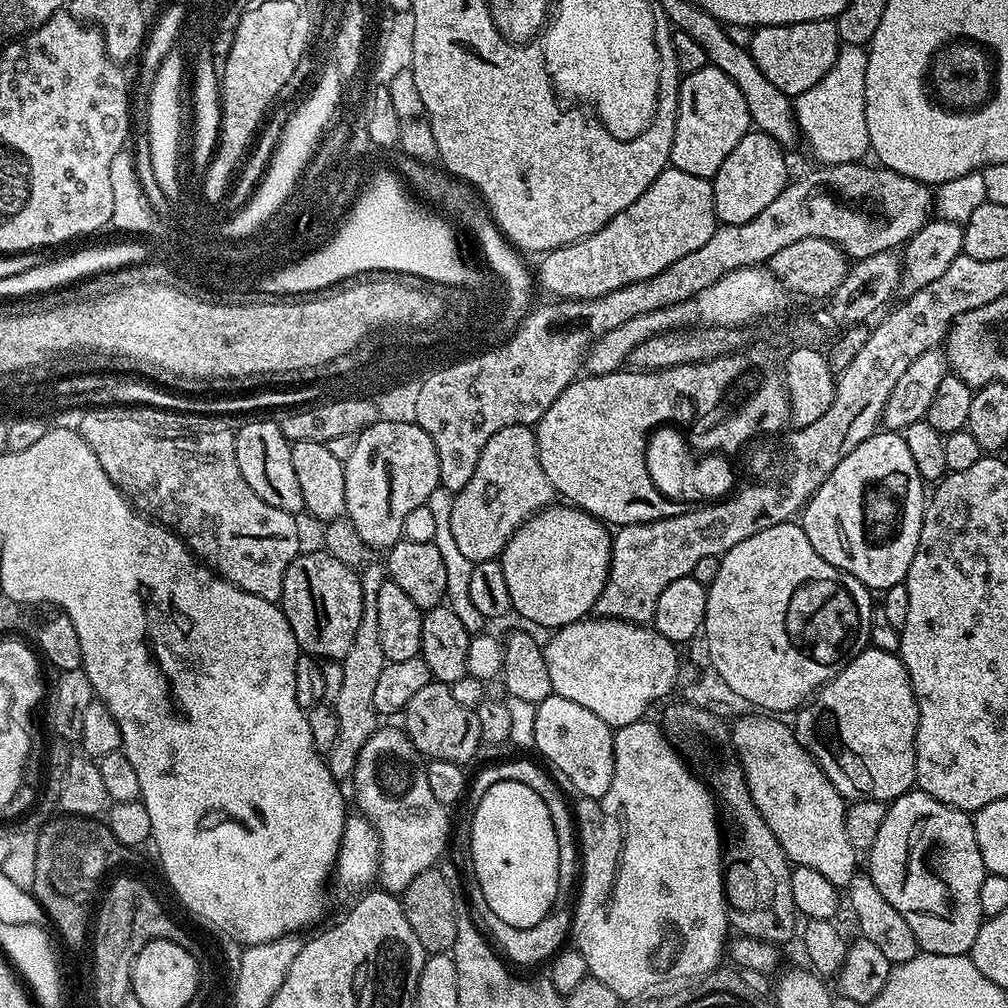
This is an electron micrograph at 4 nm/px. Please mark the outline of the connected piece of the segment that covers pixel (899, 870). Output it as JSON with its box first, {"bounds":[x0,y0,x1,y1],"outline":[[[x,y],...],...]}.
{"bounds":[867,790,986,956],"outline":[[[919,790],[904,792],[888,804],[882,830],[878,830],[878,838],[874,838],[867,853],[867,873],[890,906],[906,918],[910,930],[914,930],[917,945],[930,954],[962,956],[971,953],[974,938],[978,938],[982,923],[980,891],[986,873],[972,822],[969,813],[938,802],[930,794]]]}

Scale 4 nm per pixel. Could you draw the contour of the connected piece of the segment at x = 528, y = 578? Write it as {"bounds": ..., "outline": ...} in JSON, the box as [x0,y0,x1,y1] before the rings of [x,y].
{"bounds":[498,506,613,630],"outline":[[[549,506],[530,520],[508,540],[498,557],[506,578],[511,607],[514,612],[532,624],[541,624],[547,630],[565,628],[575,620],[585,619],[595,609],[598,598],[606,586],[610,562],[612,561],[613,533],[609,525],[575,506],[556,508]]]}

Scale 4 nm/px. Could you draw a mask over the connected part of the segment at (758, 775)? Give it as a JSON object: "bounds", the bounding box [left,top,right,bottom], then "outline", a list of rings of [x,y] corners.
{"bounds":[730,714,858,890],"outline":[[[752,714],[756,716],[744,716],[735,725],[731,725],[730,731],[732,733],[732,745],[736,748],[736,757],[740,759],[740,764],[744,768],[744,777],[748,783],[750,790],[750,798],[754,798],[754,806],[762,814],[764,824],[770,826],[770,830],[774,834],[774,838],[778,838],[778,842],[782,846],[782,850],[787,854],[789,861],[793,865],[801,868],[809,868],[810,870],[818,870],[818,874],[822,874],[822,878],[826,878],[834,887],[841,890],[847,889],[848,883],[851,882],[853,876],[857,875],[858,868],[856,868],[856,856],[858,850],[850,842],[850,838],[846,838],[846,801],[844,797],[838,794],[838,790],[834,790],[834,786],[830,782],[830,778],[824,776],[824,771],[818,767],[816,760],[800,745],[793,725],[791,723],[783,724],[783,719],[777,718],[772,714]]]}

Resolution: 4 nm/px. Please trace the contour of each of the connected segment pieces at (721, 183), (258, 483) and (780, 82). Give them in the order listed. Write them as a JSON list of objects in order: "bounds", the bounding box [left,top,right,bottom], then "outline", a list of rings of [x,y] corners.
[{"bounds":[711,130,790,224],"outline":[[[750,130],[726,154],[726,162],[718,166],[715,176],[711,177],[714,190],[714,210],[720,224],[741,224],[750,222],[754,214],[762,214],[778,194],[790,182],[788,164],[784,161],[785,149],[773,136],[768,136],[759,130]]]},{"bounds":[234,418,305,514],"outline":[[[252,418],[249,424],[244,424],[241,428],[235,429],[236,445],[234,446],[234,454],[238,458],[238,470],[242,470],[242,478],[246,478],[246,486],[250,486],[250,490],[254,490],[254,494],[258,494],[258,498],[262,498],[262,502],[270,502],[270,506],[276,507],[278,510],[286,510],[293,514],[300,514],[305,511],[304,499],[302,498],[302,486],[298,486],[298,474],[294,474],[294,458],[292,457],[293,443],[284,436],[281,425],[275,420],[256,420],[260,418]]]},{"bounds":[746,20,842,98],"outline":[[[807,20],[797,24],[769,24],[755,29],[746,47],[751,52],[758,70],[790,98],[810,90],[835,64],[842,41],[840,31],[832,20]]]}]

